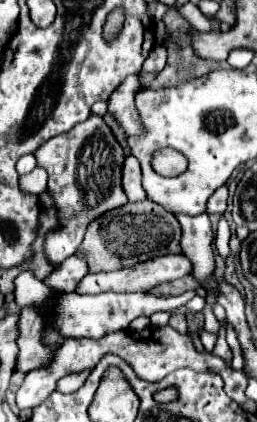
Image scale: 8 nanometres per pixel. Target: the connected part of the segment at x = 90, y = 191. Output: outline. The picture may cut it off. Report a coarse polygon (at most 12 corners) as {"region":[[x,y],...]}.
{"region":[[102,116],[34,152],[58,226],[58,268],[104,212],[128,202],[124,148]]}

